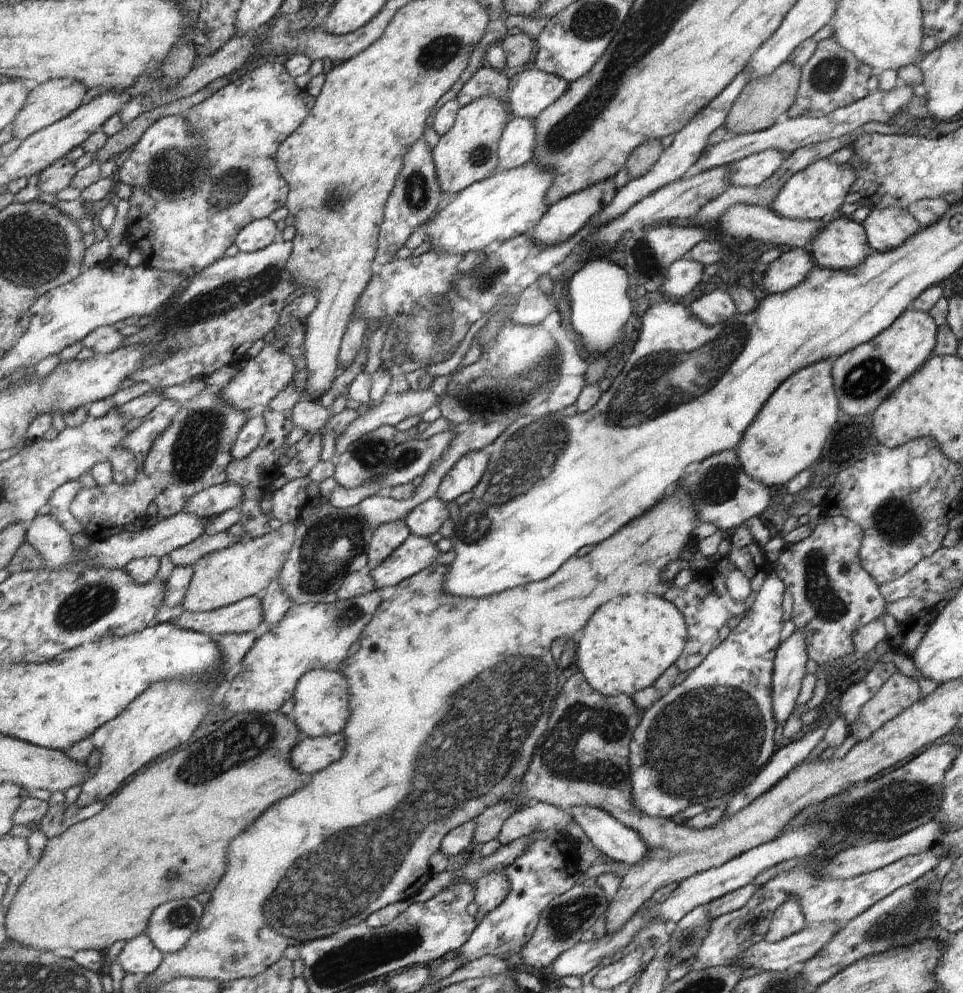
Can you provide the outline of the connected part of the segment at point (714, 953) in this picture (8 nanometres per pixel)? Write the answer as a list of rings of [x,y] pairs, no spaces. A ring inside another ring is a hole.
[[[935,843],[923,852],[900,858],[877,870],[843,880],[816,879],[808,873],[810,868],[807,865],[774,874],[759,886],[759,889],[753,891],[741,908],[711,920],[711,931],[701,942],[691,970],[698,971],[707,967],[731,964],[731,960],[738,955],[739,951],[745,950],[753,943],[763,941],[763,935],[773,911],[791,896],[798,902],[807,924],[816,924],[821,921],[844,923],[861,914],[866,908],[885,898],[900,886],[917,880],[927,871],[932,871],[940,865],[940,861],[943,861],[945,856],[944,846],[941,843]]]

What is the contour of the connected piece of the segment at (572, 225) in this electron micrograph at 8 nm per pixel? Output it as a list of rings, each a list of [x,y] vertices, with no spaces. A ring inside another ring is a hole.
[[[611,178],[551,205],[549,212],[543,216],[541,222],[533,230],[536,243],[539,243],[542,247],[550,247],[551,245],[567,242],[587,223],[590,223],[595,215],[599,215],[601,211],[604,211],[616,199],[618,191],[615,188],[615,180]]]

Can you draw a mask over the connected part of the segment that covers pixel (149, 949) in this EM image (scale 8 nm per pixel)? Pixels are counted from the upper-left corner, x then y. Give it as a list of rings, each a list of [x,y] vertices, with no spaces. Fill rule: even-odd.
[[[143,933],[125,944],[118,958],[125,972],[137,977],[148,976],[161,966],[164,952]]]

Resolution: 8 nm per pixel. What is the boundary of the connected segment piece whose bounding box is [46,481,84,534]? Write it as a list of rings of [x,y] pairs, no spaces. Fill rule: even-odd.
[[[69,481],[62,484],[51,496],[47,512],[51,513],[63,525],[63,528],[71,534],[84,532],[84,524],[72,513],[72,502],[83,488],[81,482]]]

